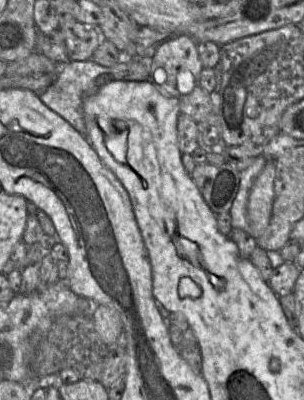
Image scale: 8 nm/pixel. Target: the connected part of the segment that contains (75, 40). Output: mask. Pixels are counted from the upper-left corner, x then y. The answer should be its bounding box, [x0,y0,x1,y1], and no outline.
[59,21,103,61]

